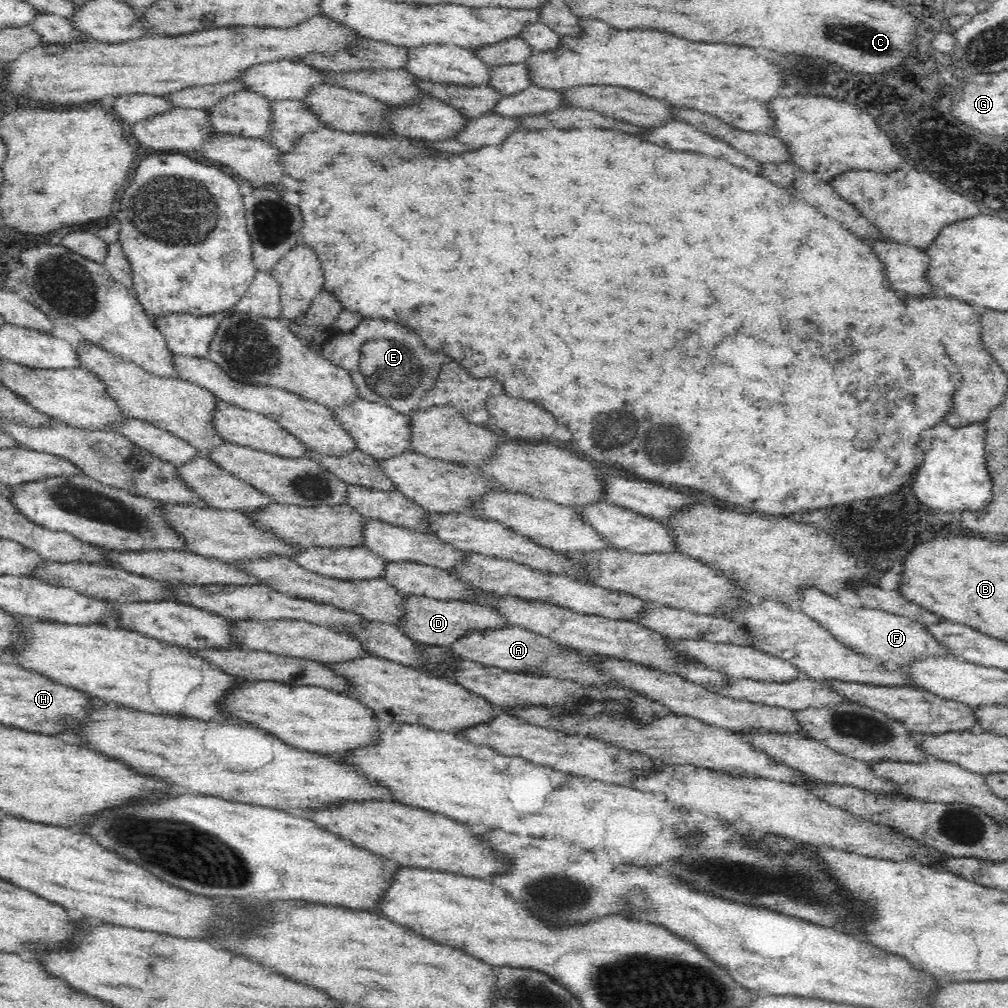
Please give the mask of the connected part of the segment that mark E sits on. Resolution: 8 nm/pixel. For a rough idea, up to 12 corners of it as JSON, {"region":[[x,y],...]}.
{"region":[[372,318],[320,355],[361,399],[402,415],[444,364],[418,336]]}

